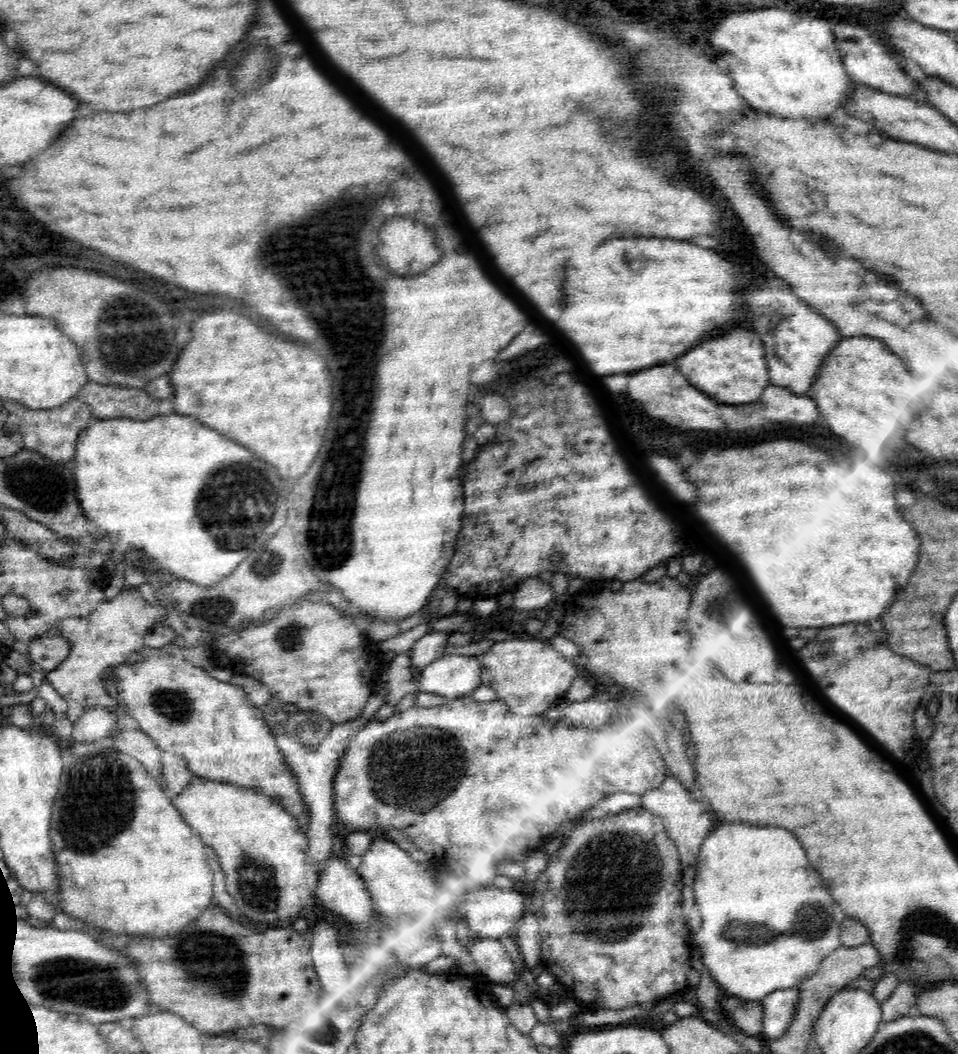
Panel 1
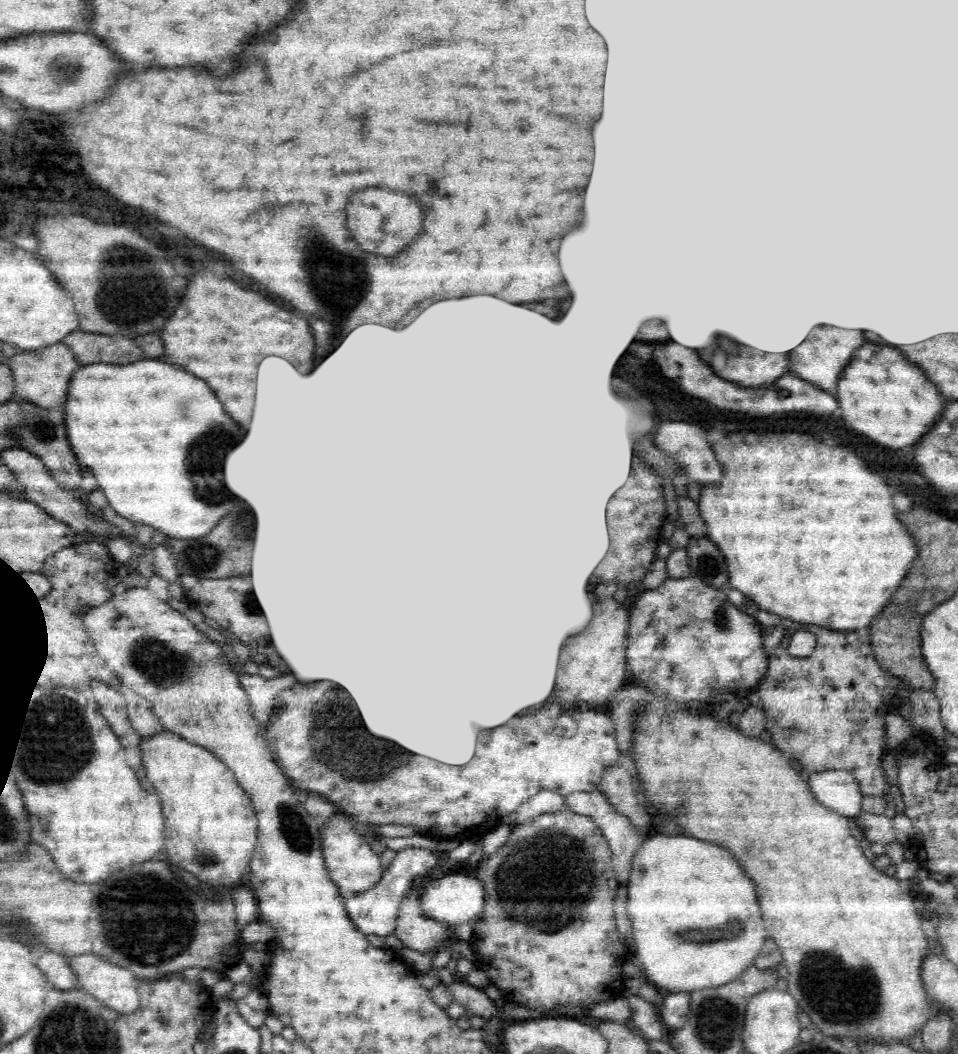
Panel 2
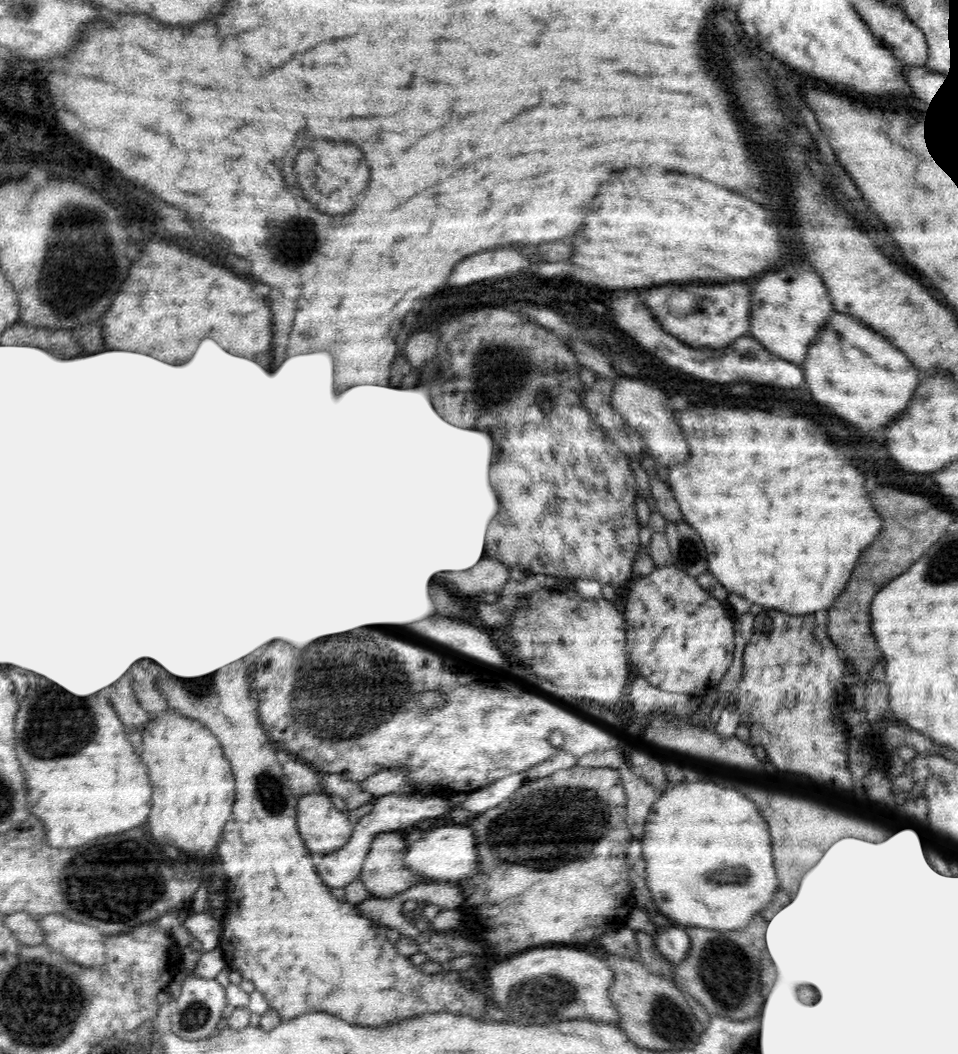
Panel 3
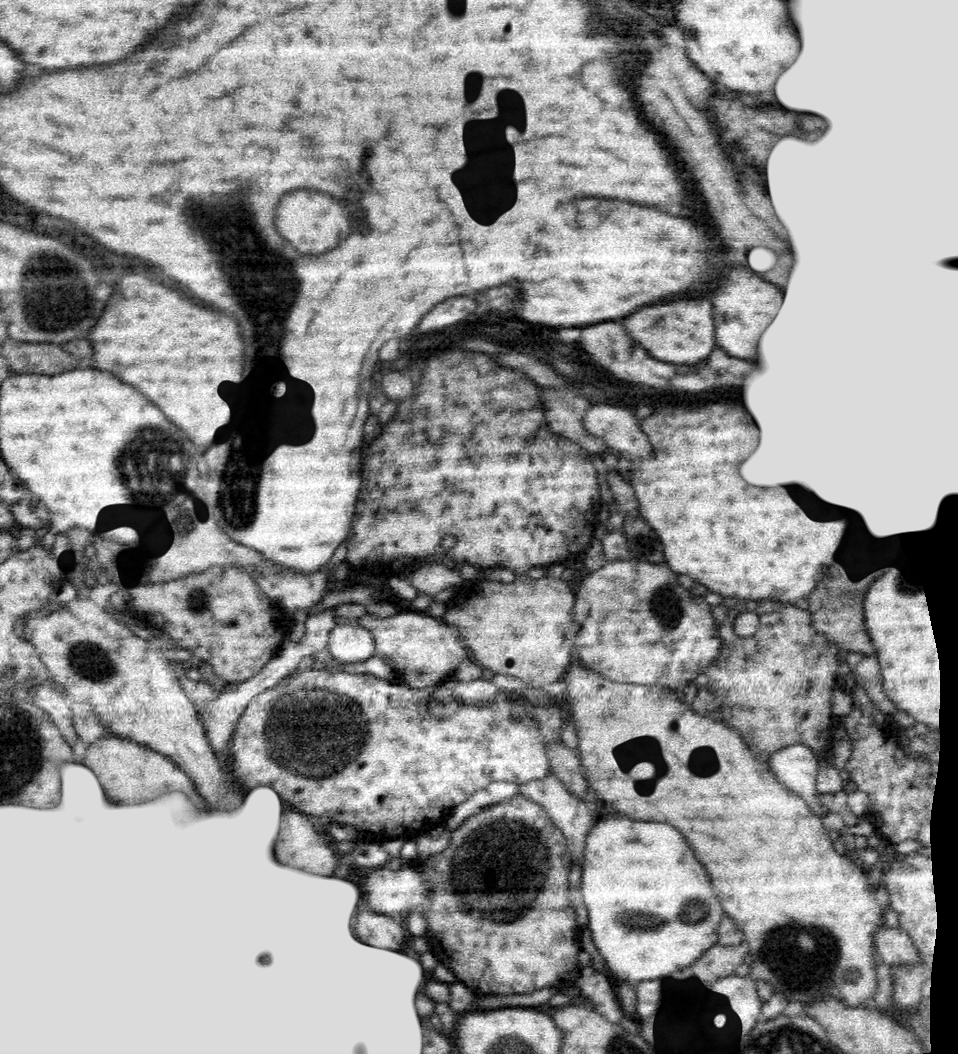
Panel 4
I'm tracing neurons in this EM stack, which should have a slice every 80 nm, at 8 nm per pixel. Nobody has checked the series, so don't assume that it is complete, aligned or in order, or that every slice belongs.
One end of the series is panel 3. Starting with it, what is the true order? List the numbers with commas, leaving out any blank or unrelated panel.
3, 2, 4, 1

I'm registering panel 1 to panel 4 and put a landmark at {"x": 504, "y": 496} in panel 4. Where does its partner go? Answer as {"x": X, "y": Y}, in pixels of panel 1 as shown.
{"x": 613, "y": 510}

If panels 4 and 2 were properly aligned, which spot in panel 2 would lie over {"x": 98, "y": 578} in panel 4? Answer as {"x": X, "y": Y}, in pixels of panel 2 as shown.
{"x": 155, "y": 567}

